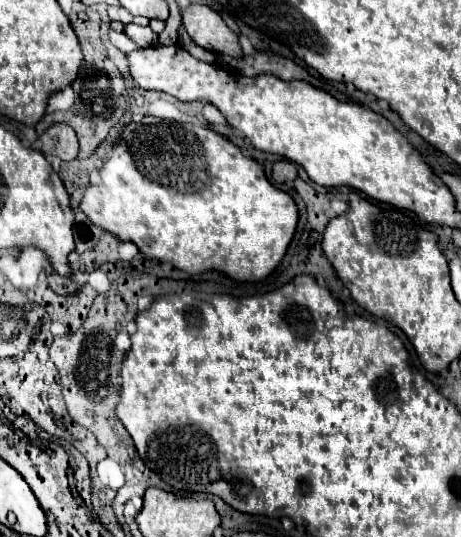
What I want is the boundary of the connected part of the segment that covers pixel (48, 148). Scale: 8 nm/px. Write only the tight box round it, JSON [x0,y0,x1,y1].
[39,124,79,162]

